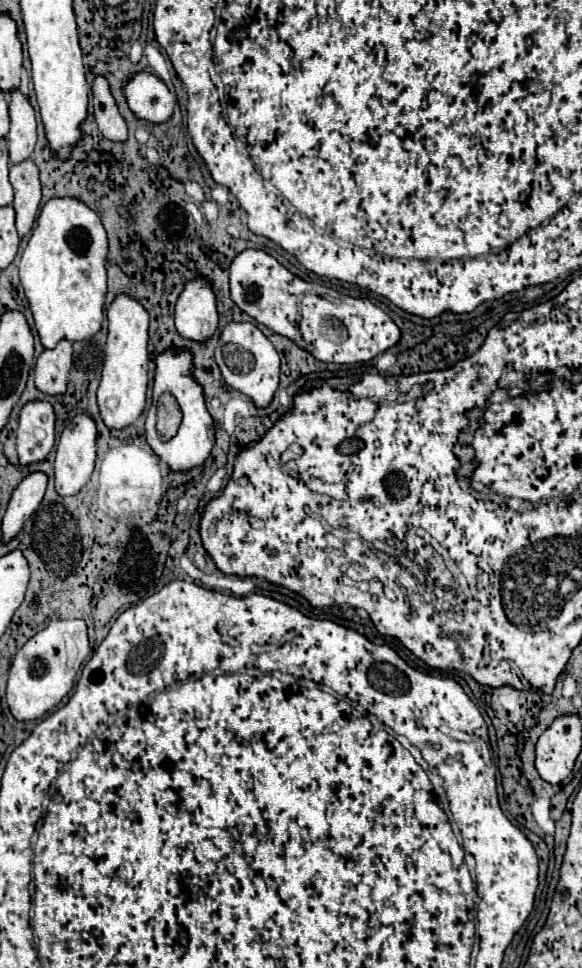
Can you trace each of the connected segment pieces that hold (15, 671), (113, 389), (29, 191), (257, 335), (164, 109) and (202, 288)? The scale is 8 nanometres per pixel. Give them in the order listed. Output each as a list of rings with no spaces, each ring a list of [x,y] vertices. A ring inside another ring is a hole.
[[[82,619],[50,621],[42,631],[18,649],[8,677],[8,705],[18,721],[40,719],[56,707],[72,689],[82,661],[90,655],[88,631]]]
[[[118,295],[108,307],[108,339],[102,381],[98,387],[98,407],[108,429],[124,429],[132,425],[146,407],[148,389],[148,313],[126,295]]]
[[[26,159],[20,165],[10,165],[10,183],[14,187],[14,213],[16,213],[16,229],[18,235],[24,237],[30,233],[36,211],[40,205],[40,179],[38,167],[32,159]]]
[[[228,323],[220,333],[216,345],[216,363],[222,371],[226,385],[250,397],[256,407],[268,407],[272,403],[274,391],[278,389],[280,377],[280,357],[268,337],[252,323]]]
[[[140,71],[132,75],[124,85],[124,95],[128,101],[130,111],[144,121],[150,123],[164,123],[174,113],[174,95],[168,91],[162,79],[152,73]]]
[[[192,279],[186,283],[176,309],[174,323],[180,337],[204,343],[218,329],[216,297],[206,279]]]

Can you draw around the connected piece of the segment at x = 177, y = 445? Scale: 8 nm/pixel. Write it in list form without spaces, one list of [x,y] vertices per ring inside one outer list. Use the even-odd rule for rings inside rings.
[[[164,351],[162,355],[158,355],[156,359],[156,375],[154,375],[154,387],[152,387],[152,407],[148,409],[148,417],[146,417],[146,441],[152,447],[152,451],[160,457],[160,461],[164,461],[170,471],[178,473],[178,471],[190,471],[194,467],[200,467],[212,447],[214,447],[214,421],[206,409],[204,403],[204,393],[202,387],[194,381],[192,377],[192,355],[188,351]],[[162,393],[170,393],[174,395],[176,403],[182,409],[182,423],[178,429],[178,435],[170,441],[162,441],[156,433],[156,401]]]

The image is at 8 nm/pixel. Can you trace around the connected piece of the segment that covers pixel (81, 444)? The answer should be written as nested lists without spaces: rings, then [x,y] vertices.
[[[78,415],[70,421],[60,437],[56,451],[56,493],[76,495],[90,479],[96,459],[96,425],[88,415]]]

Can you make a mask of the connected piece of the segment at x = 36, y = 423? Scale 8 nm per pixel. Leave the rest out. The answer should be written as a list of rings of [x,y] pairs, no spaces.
[[[46,401],[26,403],[20,411],[16,447],[20,465],[44,461],[54,447],[54,411]]]

